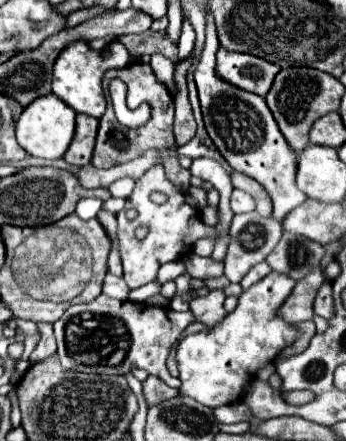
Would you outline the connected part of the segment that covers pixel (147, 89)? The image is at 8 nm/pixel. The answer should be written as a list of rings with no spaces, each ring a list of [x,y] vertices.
[[[135,61],[135,63],[129,63],[127,67],[123,69],[113,69],[113,71],[107,71],[103,81],[105,81],[105,93],[107,93],[107,85],[111,79],[121,79],[123,83],[127,83],[129,87],[129,95],[143,95],[143,101],[147,101],[153,109],[151,113],[151,119],[149,123],[145,123],[143,127],[135,127],[135,129],[129,129],[125,125],[121,125],[113,113],[113,105],[111,101],[107,101],[107,111],[105,115],[99,119],[99,133],[97,133],[97,145],[95,145],[95,153],[93,153],[93,159],[91,163],[99,169],[109,169],[113,165],[121,165],[121,163],[127,163],[127,161],[133,161],[137,157],[141,157],[145,151],[153,149],[153,151],[159,151],[159,153],[165,153],[165,151],[173,151],[177,147],[175,143],[175,133],[173,133],[173,119],[175,119],[175,105],[173,105],[173,95],[155,79],[153,71],[149,65],[141,63],[141,61]]]

